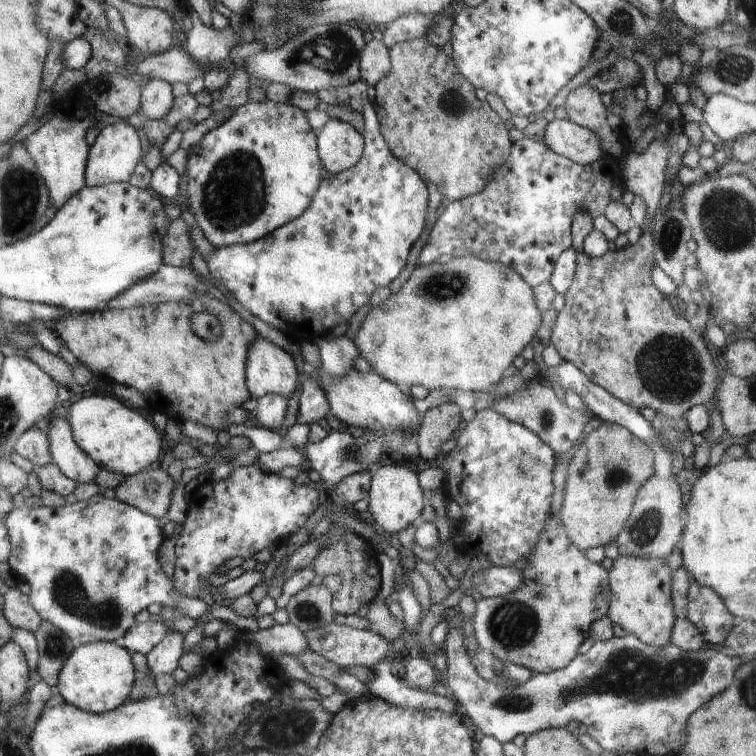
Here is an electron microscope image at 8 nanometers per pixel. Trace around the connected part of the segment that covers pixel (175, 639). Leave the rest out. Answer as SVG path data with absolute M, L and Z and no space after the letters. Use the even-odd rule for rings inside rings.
M176 631L170 632L154 650L146 655L150 675L153 677L160 674L173 676L174 671L179 666L179 660L184 654L185 636Z

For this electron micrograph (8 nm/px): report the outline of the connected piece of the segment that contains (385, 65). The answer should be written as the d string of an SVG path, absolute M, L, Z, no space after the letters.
M370 40L362 54L363 81L375 87L390 72L390 49L383 41Z

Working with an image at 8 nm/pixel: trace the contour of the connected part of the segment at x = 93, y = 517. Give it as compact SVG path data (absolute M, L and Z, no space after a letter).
M96 494L88 500L66 503L60 507L12 507L8 515L8 532L12 545L8 561L11 570L26 580L25 586L36 612L46 622L62 630L74 644L115 643L127 634L130 626L134 626L134 616L146 610L152 602L195 619L210 613L211 601L208 598L195 599L180 594L174 581L160 568L158 554L162 530L158 519L124 501Z

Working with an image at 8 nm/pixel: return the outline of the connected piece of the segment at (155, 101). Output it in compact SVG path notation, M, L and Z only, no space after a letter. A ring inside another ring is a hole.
M152 79L145 82L142 98L142 106L139 111L156 120L164 118L172 108L174 97L172 85L165 80Z

